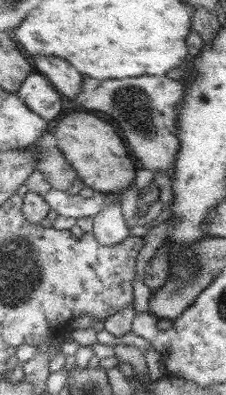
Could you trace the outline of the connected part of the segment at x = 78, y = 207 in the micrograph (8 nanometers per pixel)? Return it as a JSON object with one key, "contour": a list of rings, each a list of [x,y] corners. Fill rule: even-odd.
{"contour":[[[51,188],[42,197],[49,204],[49,208],[56,211],[60,217],[79,219],[93,217],[95,213],[101,211],[109,203],[121,203],[122,194],[95,192],[93,198],[83,199],[79,195],[72,197],[67,195],[65,191]]]}

